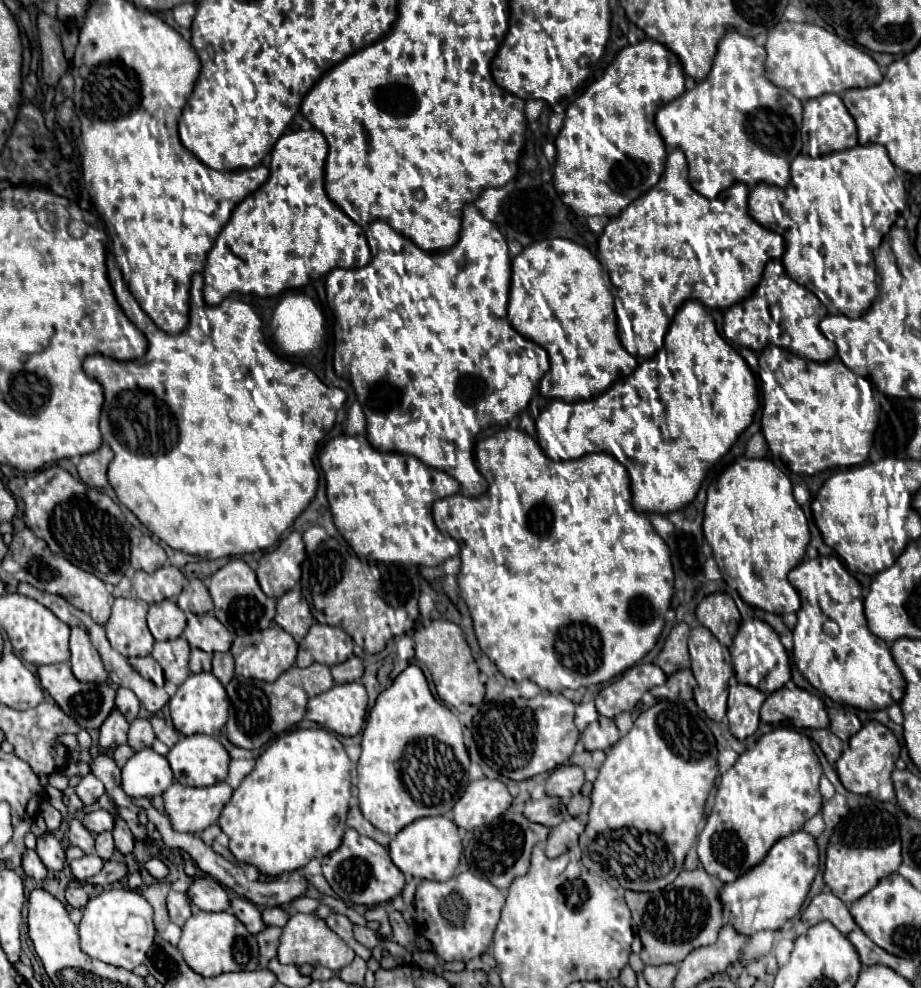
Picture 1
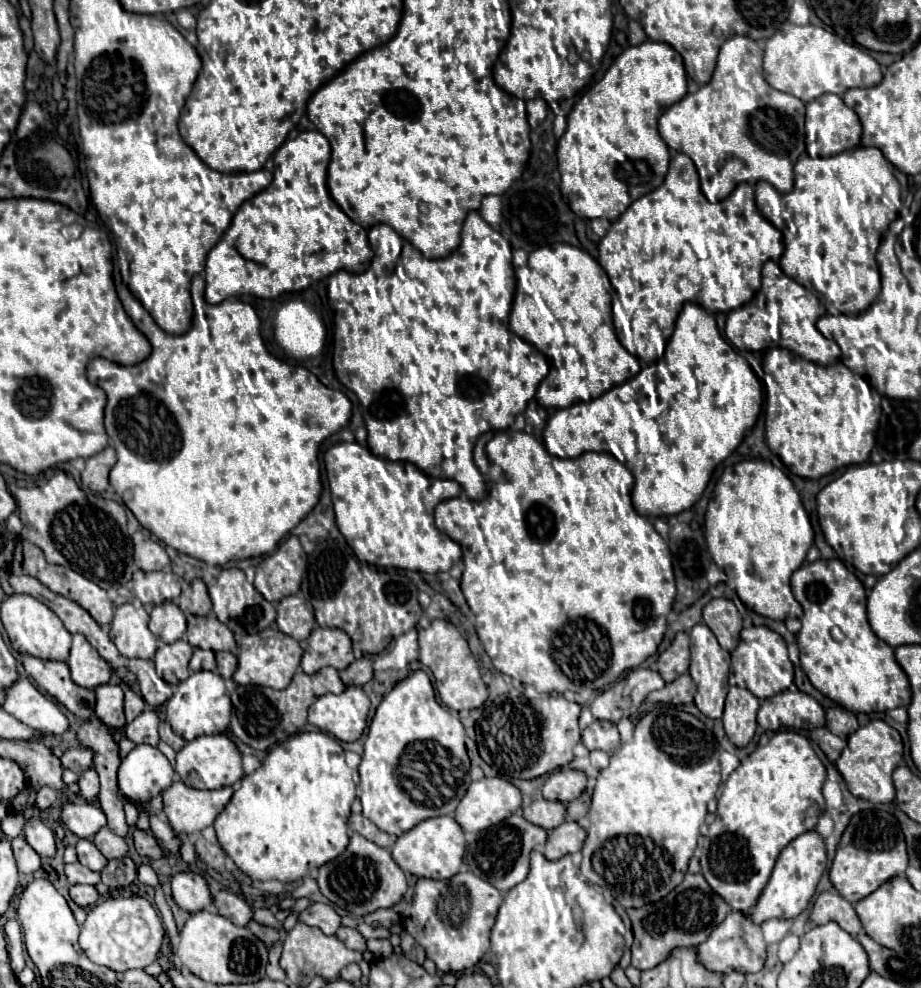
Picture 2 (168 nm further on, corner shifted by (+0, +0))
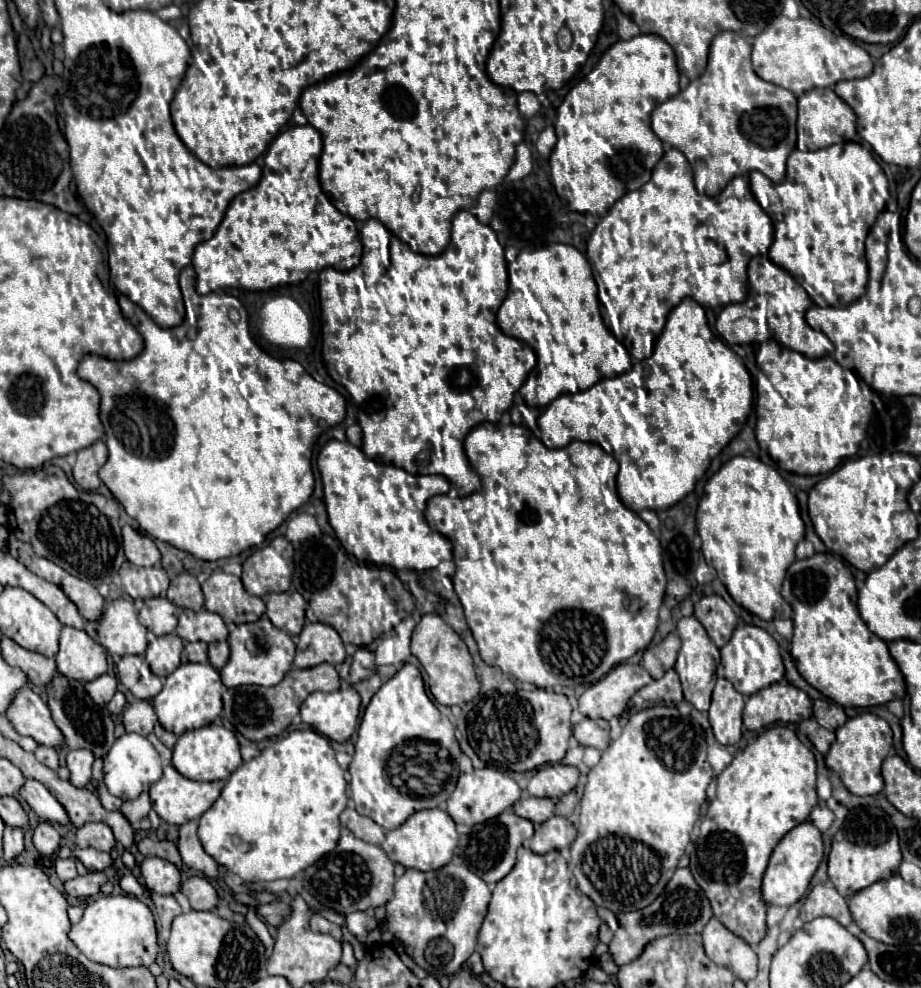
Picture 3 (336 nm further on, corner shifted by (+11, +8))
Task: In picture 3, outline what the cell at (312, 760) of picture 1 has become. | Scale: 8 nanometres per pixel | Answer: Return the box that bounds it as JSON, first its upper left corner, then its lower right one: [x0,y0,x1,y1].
[199,730,347,882]

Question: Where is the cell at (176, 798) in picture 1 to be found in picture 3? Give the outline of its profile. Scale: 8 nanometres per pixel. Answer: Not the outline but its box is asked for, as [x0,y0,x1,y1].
[149,766,223,824]

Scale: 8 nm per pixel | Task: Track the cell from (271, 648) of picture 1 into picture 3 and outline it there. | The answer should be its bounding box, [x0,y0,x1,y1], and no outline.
[221,616,295,686]

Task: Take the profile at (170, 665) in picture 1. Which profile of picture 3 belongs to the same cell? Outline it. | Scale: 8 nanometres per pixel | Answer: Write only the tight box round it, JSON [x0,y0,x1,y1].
[145,634,183,678]

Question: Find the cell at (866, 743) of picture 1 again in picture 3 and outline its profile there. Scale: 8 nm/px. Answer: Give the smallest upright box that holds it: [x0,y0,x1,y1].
[825,712,893,796]

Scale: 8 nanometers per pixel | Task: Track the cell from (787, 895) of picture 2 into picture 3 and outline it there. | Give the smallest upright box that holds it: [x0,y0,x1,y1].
[761,822,823,906]

